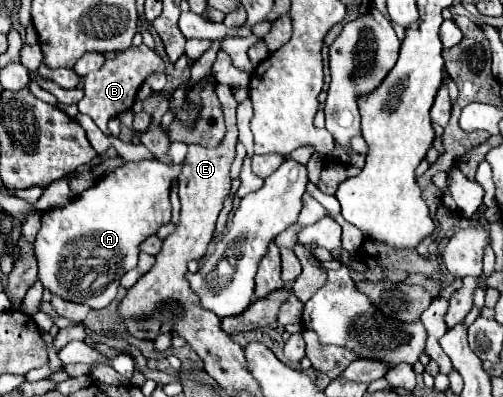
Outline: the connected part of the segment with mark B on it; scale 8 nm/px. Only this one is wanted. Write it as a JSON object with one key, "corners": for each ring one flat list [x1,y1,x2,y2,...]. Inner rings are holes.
{"corners":[[139,45,139,47,127,47,123,51,117,51,113,59,107,59,103,63,103,67,95,73,89,73,85,79,83,79,83,91,85,91,85,97,77,103,79,111,89,115,95,125,107,135,107,121,111,117,119,117,121,113,129,111,135,103,135,97,137,97,137,91,139,87,143,85,145,77,151,73,151,71,163,71,165,65,161,61,161,57,149,49,147,45]]}

